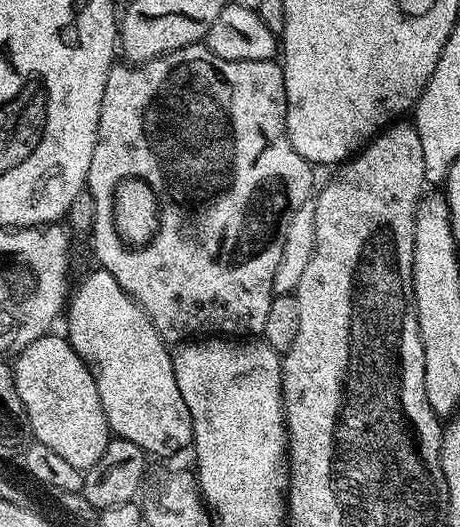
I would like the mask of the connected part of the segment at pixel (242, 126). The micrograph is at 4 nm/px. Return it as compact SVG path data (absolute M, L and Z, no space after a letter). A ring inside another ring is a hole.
M204 42L192 43L178 51L172 51L167 56L159 59L149 59L146 63L130 65L125 61L114 62L113 68L107 73L107 89L103 89L103 105L99 113L99 129L97 130L97 144L95 153L91 157L91 169L89 170L89 182L87 189L93 198L95 205L95 221L91 228L93 235L93 251L97 254L100 270L111 273L115 281L119 281L122 289L131 296L145 311L145 316L155 325L157 334L165 340L166 344L176 345L190 337L257 337L262 334L267 325L267 309L271 309L273 300L273 282L275 281L275 269L279 269L279 257L283 257L283 237L287 233L287 221L291 221L291 213L299 209L299 205L310 202L315 191L315 180L313 177L314 164L307 162L291 145L287 137L287 93L285 92L285 68L280 62L273 59L260 59L259 61L227 61L206 47Z

